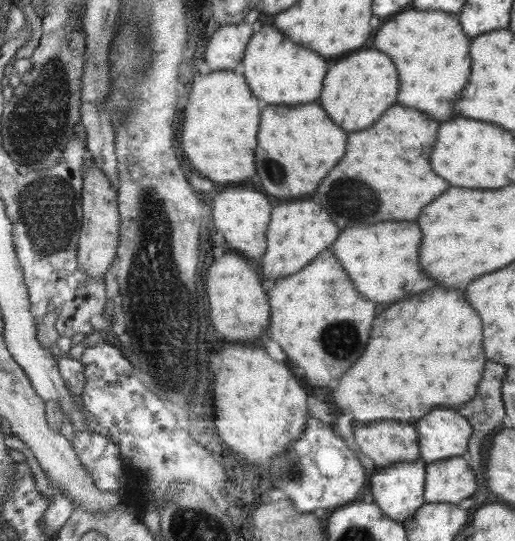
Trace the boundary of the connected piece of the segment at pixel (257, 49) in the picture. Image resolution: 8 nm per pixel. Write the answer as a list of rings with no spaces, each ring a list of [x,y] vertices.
[[[270,25],[262,27],[258,34],[252,34],[242,65],[243,75],[262,106],[276,104],[299,106],[316,101],[322,91],[322,79],[328,73],[324,57],[292,43],[288,37],[284,37],[278,29]]]

